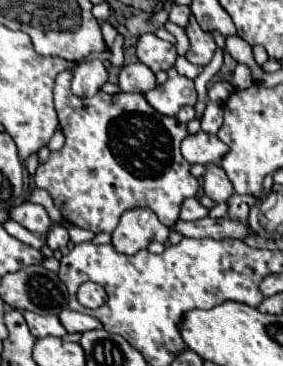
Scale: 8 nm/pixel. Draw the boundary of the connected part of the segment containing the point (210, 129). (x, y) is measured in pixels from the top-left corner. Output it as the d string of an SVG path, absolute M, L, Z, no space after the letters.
M210 101L210 103L206 105L204 117L202 117L202 131L204 131L204 133L218 133L222 121L224 121L224 119L222 119L222 107Z

